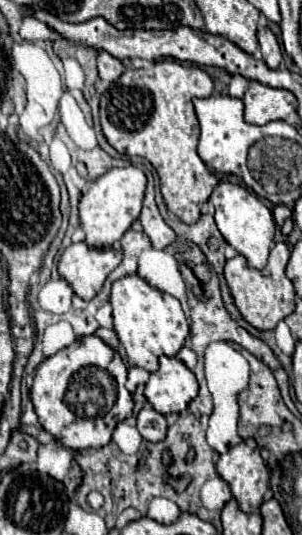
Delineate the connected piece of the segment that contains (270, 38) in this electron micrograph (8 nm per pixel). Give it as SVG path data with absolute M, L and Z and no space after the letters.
M261 26L257 30L257 38L259 38L259 44L261 44L265 64L269 68L279 68L279 62L283 60L283 56L281 56L281 48L279 48L279 42L277 42L275 34L267 26Z

